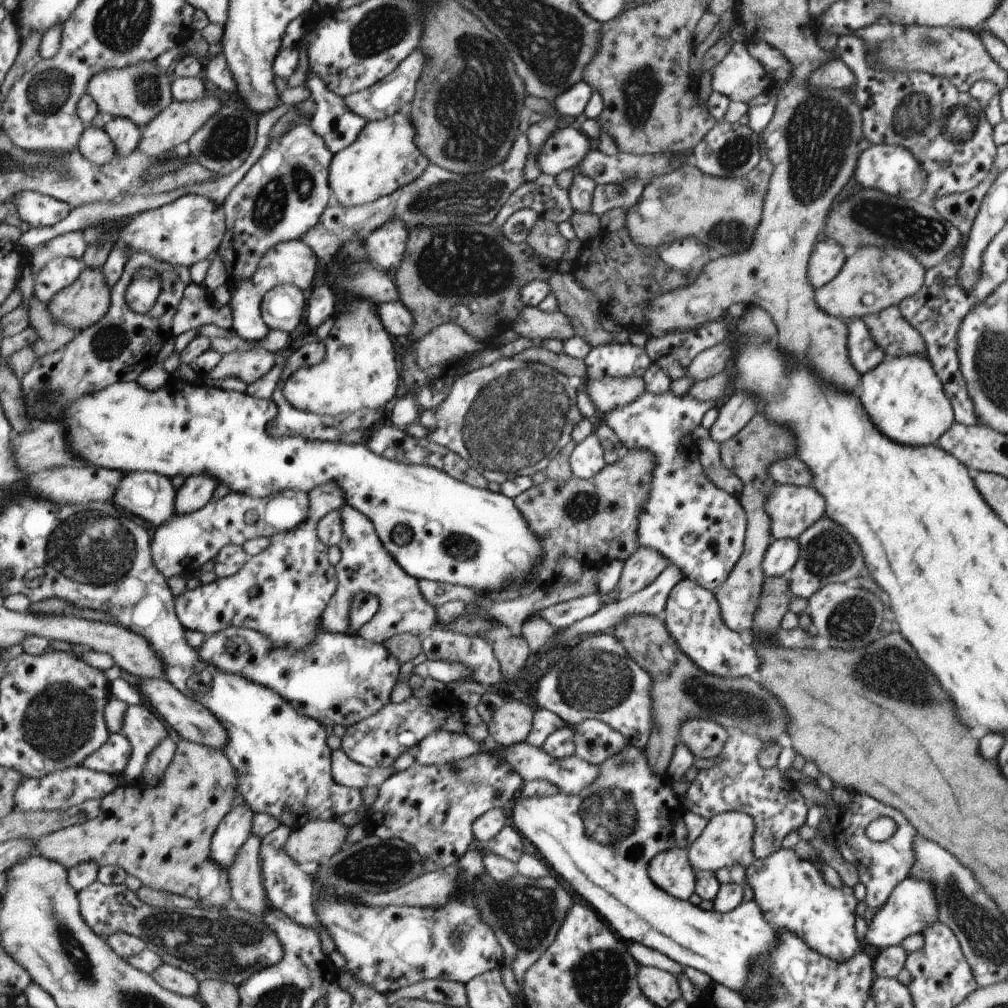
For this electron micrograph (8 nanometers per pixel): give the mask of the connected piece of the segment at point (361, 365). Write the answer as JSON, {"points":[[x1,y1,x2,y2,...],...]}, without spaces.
{"points":[[365,298,345,300,345,306,334,313,335,326,326,340,326,360,315,367,299,368,287,380,283,394,299,410,313,414,339,416,367,408,383,408,397,390,399,374,393,344,375,312,375,304]]}

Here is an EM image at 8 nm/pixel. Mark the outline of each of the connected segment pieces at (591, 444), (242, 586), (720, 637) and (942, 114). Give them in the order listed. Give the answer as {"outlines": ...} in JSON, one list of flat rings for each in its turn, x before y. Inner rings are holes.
{"outlines":[[[596,434,587,435,574,446,568,463,572,476,580,479,590,479,606,466]],[[335,482,323,484,310,492,310,515,305,522,291,532,284,532,270,538,271,546,249,562,235,576,218,577,208,585,196,589,185,589,176,598,176,612,186,629,203,632,208,636,218,634,229,627,245,627,261,632,263,636,273,640,273,648,301,652,309,648,319,634,319,620,326,611,327,605,338,591,338,572,336,566,329,562,329,547,323,544,317,526,323,518,333,511,339,511,347,502,343,488]],[[681,579,667,595,661,619,681,651,697,668,721,678,754,677,759,670,759,656,742,633,723,624,721,609,714,592,696,581]],[[848,34,838,36,838,58,855,75,855,100,862,112,863,136,873,144,911,148,923,164,924,193,931,200,974,188,993,164,994,128,968,92,958,92,945,78,914,72,871,70,865,62,865,42]]]}

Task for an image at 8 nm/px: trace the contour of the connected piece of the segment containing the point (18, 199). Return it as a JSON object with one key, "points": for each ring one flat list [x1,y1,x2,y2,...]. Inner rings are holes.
{"points":[[19,192,15,196,15,206,21,221,26,221,30,227,42,228,53,226,65,220,71,212,72,206,39,192]]}

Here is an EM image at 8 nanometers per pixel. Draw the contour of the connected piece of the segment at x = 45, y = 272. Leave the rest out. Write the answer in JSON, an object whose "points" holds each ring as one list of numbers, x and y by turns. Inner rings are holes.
{"points":[[57,257,36,274,35,295,43,302,51,302,65,288,70,287,84,270,82,261]]}

